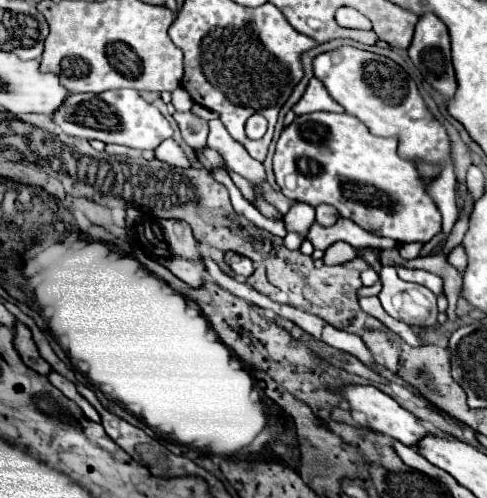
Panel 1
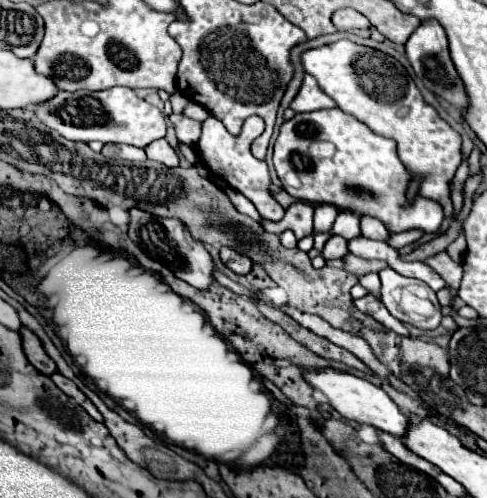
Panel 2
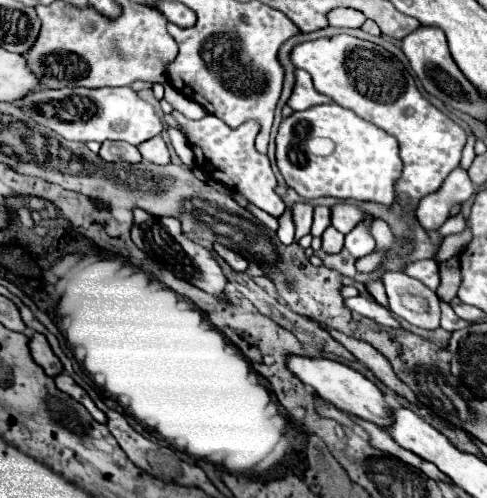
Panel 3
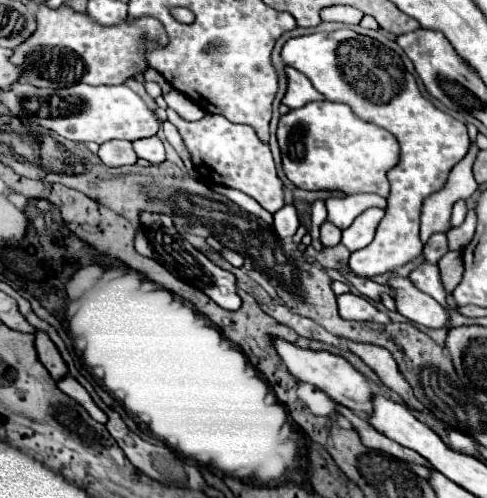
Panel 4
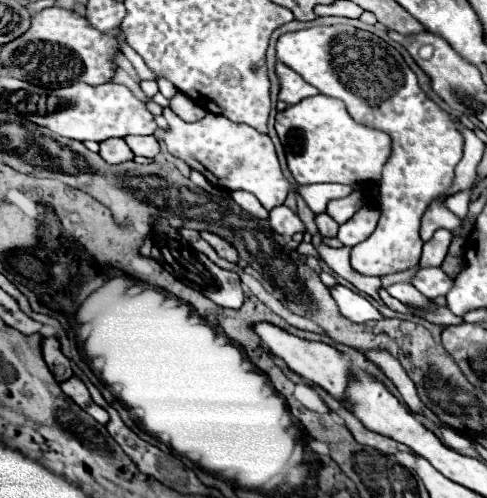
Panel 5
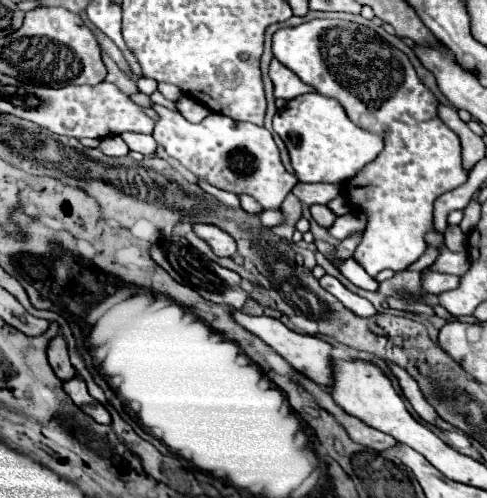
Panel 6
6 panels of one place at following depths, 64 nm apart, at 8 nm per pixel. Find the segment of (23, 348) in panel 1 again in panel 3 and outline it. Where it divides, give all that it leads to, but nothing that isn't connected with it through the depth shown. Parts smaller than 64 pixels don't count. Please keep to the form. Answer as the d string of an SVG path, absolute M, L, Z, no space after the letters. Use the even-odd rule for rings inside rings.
M40 332L30 334L30 352L32 352L32 358L36 360L36 364L40 364L48 376L54 378L64 370L62 362L52 352L52 348L50 348L50 344L48 344L44 334L40 334Z

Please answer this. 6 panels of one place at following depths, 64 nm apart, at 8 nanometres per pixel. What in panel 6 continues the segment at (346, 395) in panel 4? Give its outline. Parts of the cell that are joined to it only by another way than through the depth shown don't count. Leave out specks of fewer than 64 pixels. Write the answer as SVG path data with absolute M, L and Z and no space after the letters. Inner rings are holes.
M230 308L232 318L244 326L248 332L256 334L258 338L262 338L268 346L272 346L292 368L296 368L298 372L302 372L304 376L308 376L310 380L314 380L320 386L326 386L330 382L330 374L332 374L332 352L330 352L330 344L314 338L314 336L306 336L306 334L298 334L290 328L286 328L280 320L272 318L272 316L252 316L252 314L244 314L242 310Z

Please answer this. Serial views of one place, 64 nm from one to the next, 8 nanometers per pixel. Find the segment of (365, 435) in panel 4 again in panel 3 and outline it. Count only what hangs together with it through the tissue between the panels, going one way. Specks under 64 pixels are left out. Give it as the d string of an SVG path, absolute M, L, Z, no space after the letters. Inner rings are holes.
M352 416L352 420L354 420L356 424L360 424L360 426L370 434L370 444L372 444L374 448L380 448L382 452L388 452L388 454L396 456L398 460L402 460L402 462L406 462L406 464L418 468L418 470L424 470L424 472L426 472L430 478L434 478L434 480L446 480L446 482L450 480L450 478L444 476L436 466L432 466L432 464L426 462L424 458L420 458L420 456L408 452L406 448L402 448L400 444L396 444L380 426L376 426L376 424L368 422L368 420L360 420L360 418L356 418L356 416Z

